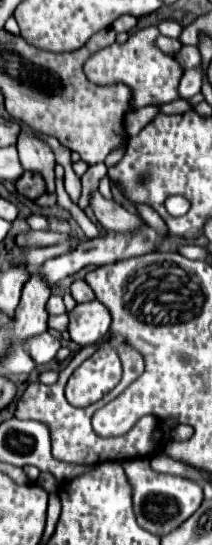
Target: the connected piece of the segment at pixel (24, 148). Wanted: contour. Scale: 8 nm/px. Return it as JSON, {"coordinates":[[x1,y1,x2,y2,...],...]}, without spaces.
{"coordinates":[[28,126,22,128,18,138,18,154,26,172,38,172,46,182,46,192,54,192,54,154,52,150,36,138,36,132]]}

